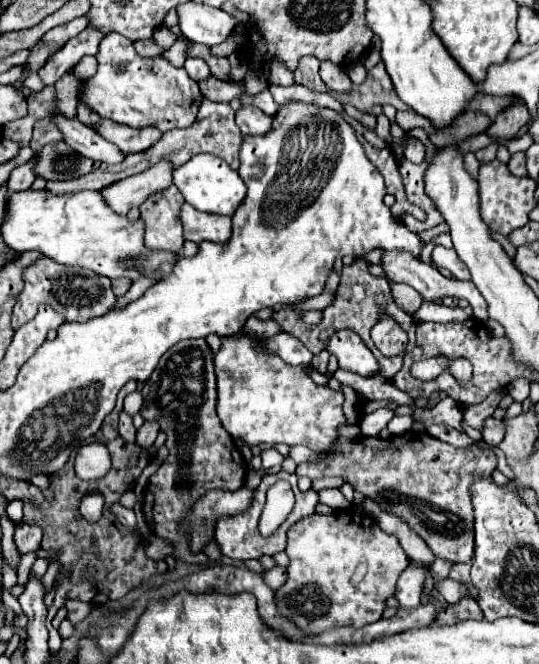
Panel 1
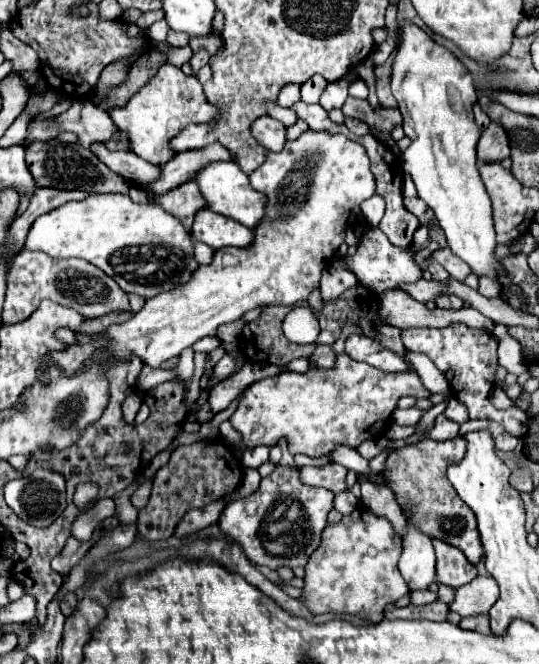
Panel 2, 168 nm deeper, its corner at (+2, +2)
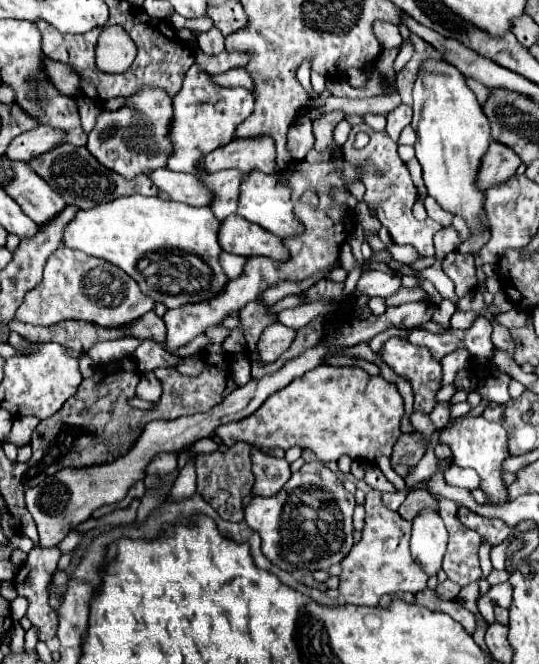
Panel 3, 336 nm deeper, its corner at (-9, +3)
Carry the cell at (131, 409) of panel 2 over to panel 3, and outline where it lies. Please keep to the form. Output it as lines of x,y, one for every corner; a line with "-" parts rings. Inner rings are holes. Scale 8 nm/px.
153,372
143,374
143,380
139,382
139,388
137,388
137,398
155,404
159,400
159,396
161,396
161,384
155,378
155,374

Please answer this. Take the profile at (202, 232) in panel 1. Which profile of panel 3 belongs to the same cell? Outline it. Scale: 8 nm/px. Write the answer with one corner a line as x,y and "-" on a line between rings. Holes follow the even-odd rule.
237,214
227,216
221,222
219,244
225,252
239,254
239,256
271,256
275,260
281,260
283,256
287,256
287,250
283,250
281,238
271,236
271,232
243,220

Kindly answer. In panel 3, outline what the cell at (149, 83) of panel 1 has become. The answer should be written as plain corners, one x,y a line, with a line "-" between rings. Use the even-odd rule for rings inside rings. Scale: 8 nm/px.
193,64
183,76
181,90
173,96
173,118
167,134
173,152
167,158
167,168
195,172
203,154
233,140
235,128
251,114
253,102
255,100
247,88
221,88
213,84
197,64

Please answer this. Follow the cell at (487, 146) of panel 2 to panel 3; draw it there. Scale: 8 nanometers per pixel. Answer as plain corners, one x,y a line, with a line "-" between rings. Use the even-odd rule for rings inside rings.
493,142
487,154
483,156
483,164
479,170
479,188
483,188
485,192
491,184
511,178
519,168
519,164
521,158
515,156
515,152
509,146
501,142

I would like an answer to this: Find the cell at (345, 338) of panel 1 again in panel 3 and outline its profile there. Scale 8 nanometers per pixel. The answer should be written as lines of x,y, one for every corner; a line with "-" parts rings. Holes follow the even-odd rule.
389,338
383,344
379,358
383,364
411,382
415,406
431,412
435,406
435,392
439,390
441,364
429,356
427,348
413,346
405,338

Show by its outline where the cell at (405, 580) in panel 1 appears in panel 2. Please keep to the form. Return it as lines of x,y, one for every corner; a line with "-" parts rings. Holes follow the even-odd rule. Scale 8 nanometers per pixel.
408,525
402,537
402,557
398,569
412,591
428,589
428,585
436,579
434,561
432,539
420,533
420,529

